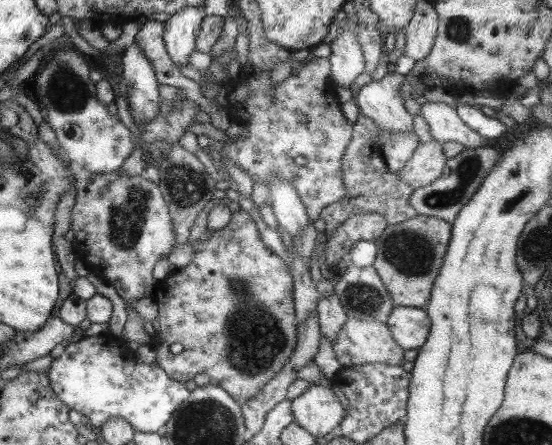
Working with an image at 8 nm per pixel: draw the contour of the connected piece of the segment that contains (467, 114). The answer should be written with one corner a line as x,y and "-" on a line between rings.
465,104
458,105
455,110
461,117
461,120
469,127
471,130
480,134
482,138
493,139
503,136
506,131
510,129
497,119
497,117
492,117
486,115
479,107
465,106

